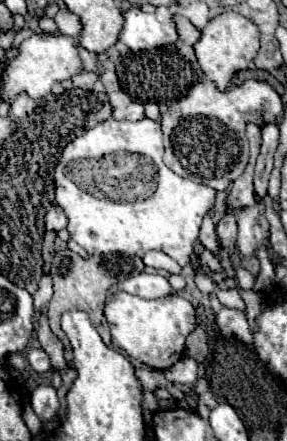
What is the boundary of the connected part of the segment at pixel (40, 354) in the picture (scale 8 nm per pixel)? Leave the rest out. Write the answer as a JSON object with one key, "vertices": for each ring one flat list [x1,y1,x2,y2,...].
{"vertices":[[31,349,27,353,27,361,31,365,33,371,37,373,45,373,51,369,51,361,49,361,49,355,43,351,43,349]]}

